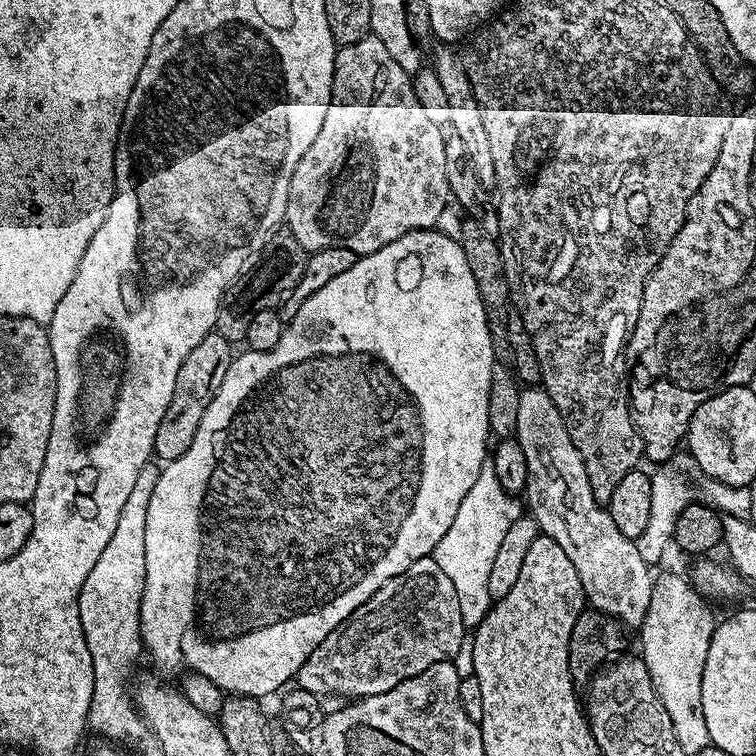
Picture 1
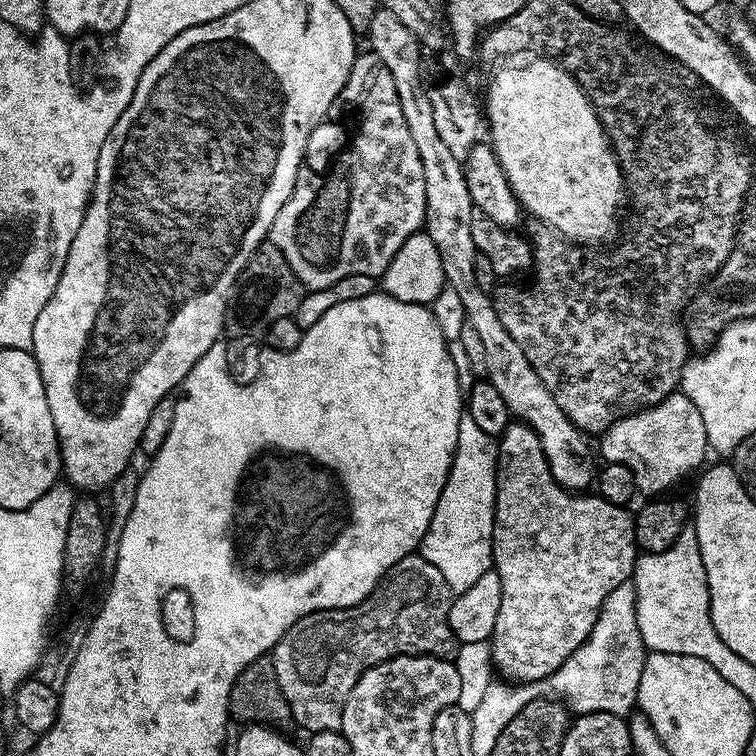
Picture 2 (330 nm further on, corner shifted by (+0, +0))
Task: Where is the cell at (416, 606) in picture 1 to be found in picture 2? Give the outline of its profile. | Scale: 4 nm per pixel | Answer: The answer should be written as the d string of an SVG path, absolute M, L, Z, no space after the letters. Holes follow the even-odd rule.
M413 554L402 558L396 565L388 571L388 575L380 581L380 584L365 600L360 604L356 604L353 608L335 608L334 610L326 610L325 612L311 612L306 614L306 618L298 618L298 622L294 622L294 626L290 626L290 630L286 630L286 634L278 641L275 648L272 649L270 655L274 662L274 670L278 674L278 686L282 690L282 694L286 698L286 702L292 711L293 721L297 725L301 724L305 728L305 733L314 732L338 732L342 726L342 710L344 709L344 700L350 694L350 690L354 690L354 686L358 682L358 678L368 668L378 666L387 660L393 660L396 656L438 656L448 658L457 651L458 641L455 634L450 630L450 622L448 615L450 614L450 606L454 599L454 593L446 586L446 578L442 578L441 572L434 566L430 566L430 562L426 562L426 558L419 554Z

